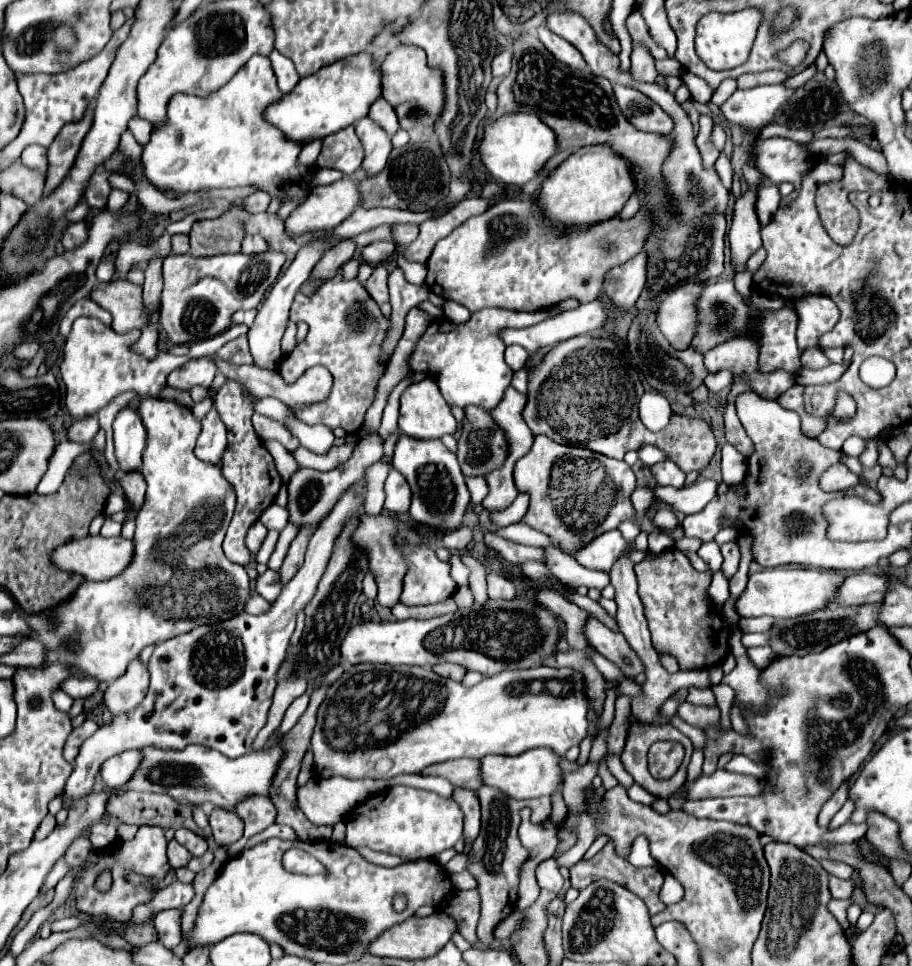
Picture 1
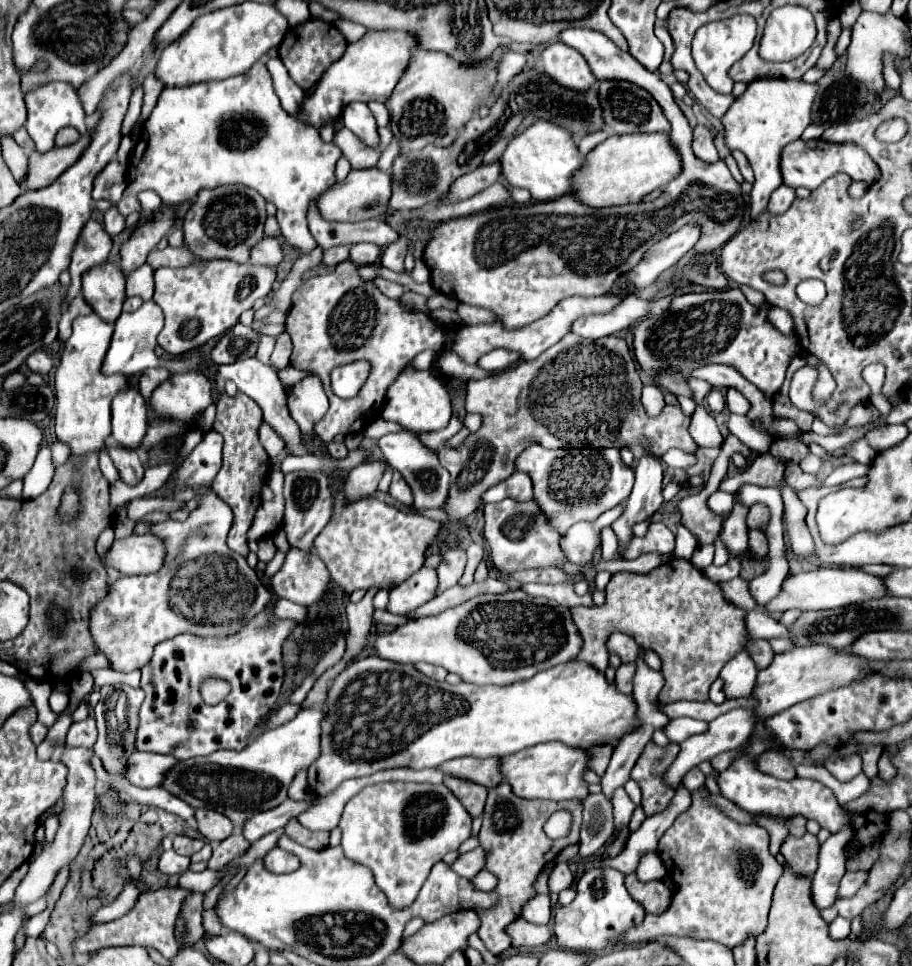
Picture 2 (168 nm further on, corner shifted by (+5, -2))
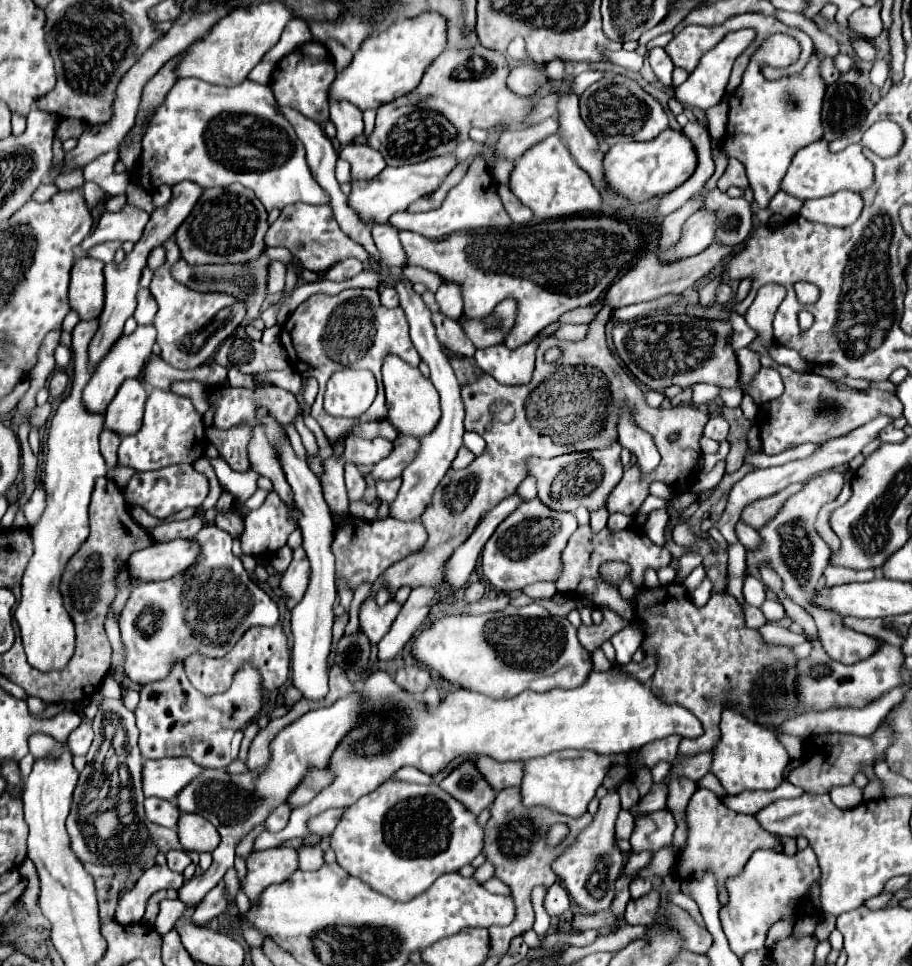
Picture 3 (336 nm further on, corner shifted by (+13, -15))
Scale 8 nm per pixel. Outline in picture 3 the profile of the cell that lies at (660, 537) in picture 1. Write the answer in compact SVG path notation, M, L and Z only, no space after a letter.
M589 525L587 527L579 527L565 551L563 551L563 575L557 579L557 591L559 593L567 593L567 595L589 595L589 599L595 603L595 605L605 605L613 611L617 611L621 617L625 619L631 619L633 617L633 607L631 603L627 603L625 599L621 599L617 587L609 581L603 579L603 575L599 573L601 565L607 563L607 561L621 561L621 563L627 563L629 565L629 579L641 587L643 583L643 571L647 567L653 567L653 569L661 569L661 567L667 567L669 561L671 561L671 553L667 547L663 545L657 545L653 543L645 533L643 529L639 527L627 527L623 531L617 531L617 533L611 533L607 529L599 531L599 533L591 533Z

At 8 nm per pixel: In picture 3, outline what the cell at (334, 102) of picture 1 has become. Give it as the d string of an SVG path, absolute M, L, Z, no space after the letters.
M423 13L415 19L395 21L381 33L371 35L365 43L361 43L351 63L343 67L331 83L329 99L349 101L361 111L377 109L383 103L395 101L419 85L425 67L445 49L445 41L447 25L437 13Z

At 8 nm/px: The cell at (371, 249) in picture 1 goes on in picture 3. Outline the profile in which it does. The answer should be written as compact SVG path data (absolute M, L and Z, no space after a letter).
M345 259L337 265L333 265L329 271L325 271L325 279L331 279L331 281L343 281L343 279L349 279L349 277L355 277L357 273L363 271L363 263L359 259Z

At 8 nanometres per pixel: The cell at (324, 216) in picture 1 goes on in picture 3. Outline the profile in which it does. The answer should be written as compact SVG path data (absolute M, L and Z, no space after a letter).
M435 157L415 165L385 167L385 171L381 171L381 175L377 175L375 179L351 181L353 189L347 197L347 203L349 207L353 207L353 211L359 213L359 219L363 223L385 223L393 213L405 211L409 203L413 203L415 199L433 193L455 165L457 165L457 159L453 157Z

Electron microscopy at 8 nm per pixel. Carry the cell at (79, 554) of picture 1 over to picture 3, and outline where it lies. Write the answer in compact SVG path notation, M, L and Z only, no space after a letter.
M191 539L153 543L129 557L127 571L137 581L165 581L187 569L197 553L199 547Z

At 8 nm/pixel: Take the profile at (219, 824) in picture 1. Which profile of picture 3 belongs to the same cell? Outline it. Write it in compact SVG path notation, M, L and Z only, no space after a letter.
M183 813L179 819L179 841L185 851L195 851L191 847L199 847L197 853L211 853L221 843L221 837L207 819L193 813Z

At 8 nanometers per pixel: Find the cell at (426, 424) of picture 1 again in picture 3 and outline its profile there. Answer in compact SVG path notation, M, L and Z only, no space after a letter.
M389 355L383 361L383 387L385 387L385 405L387 405L387 421L397 429L399 435L415 435L425 437L437 421L441 419L439 409L439 395L429 379L425 379L417 367L411 367L403 359Z

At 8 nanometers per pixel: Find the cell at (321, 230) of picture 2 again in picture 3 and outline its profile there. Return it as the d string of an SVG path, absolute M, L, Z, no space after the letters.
M295 203L281 211L279 219L269 227L265 233L265 245L267 247L287 247L295 257L301 259L305 269L325 273L327 267L333 267L335 263L355 257L363 263L369 261L369 253L349 235L341 231L337 221L333 219L333 211L329 205L309 205L309 203Z

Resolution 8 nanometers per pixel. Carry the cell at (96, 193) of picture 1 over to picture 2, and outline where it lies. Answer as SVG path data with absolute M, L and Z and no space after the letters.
M111 160L97 176L93 182L93 200L107 198L113 204L121 200L123 188L127 186L127 168L121 166L117 160Z

